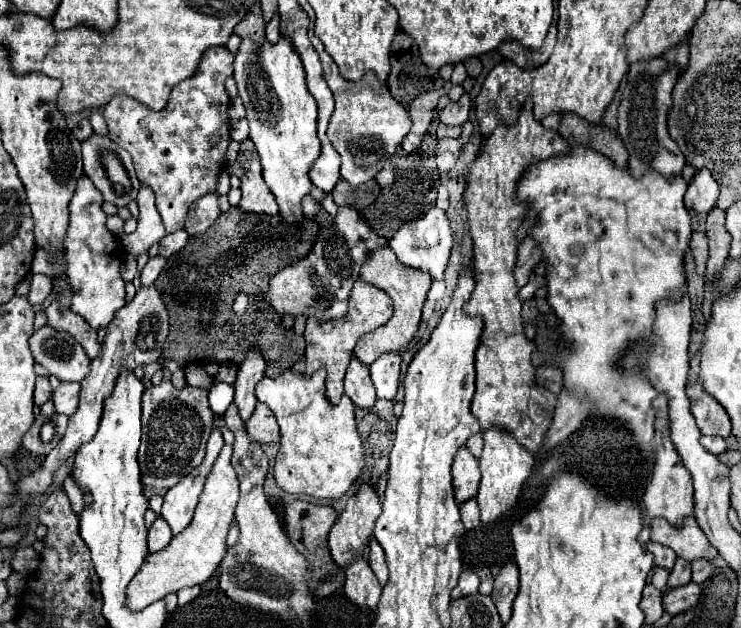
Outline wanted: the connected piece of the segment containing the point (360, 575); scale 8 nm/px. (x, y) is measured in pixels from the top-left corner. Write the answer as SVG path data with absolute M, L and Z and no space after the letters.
M357 557L349 567L345 567L345 575L347 575L343 585L345 595L357 605L375 609L381 597L381 585L375 573L371 571L369 563L363 557Z

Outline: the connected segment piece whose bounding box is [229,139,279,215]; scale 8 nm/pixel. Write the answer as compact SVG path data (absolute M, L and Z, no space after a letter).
M245 139L241 143L241 151L235 163L231 163L229 173L237 175L241 179L241 209L245 213L267 213L267 215L277 215L279 207L269 191L265 187L265 181L261 177L261 165L259 165L259 155L251 139Z

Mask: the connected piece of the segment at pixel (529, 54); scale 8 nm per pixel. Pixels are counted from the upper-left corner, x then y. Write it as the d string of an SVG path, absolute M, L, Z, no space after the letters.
M551 25L551 27L549 27L549 33L547 33L547 37L545 37L545 41L543 41L543 47L541 47L539 51L529 51L529 49L525 49L523 55L511 57L513 63L517 63L521 69L535 69L535 67L539 67L541 63L545 63L545 61L549 59L551 51L553 51L553 45L555 45L555 37L557 37L557 27Z

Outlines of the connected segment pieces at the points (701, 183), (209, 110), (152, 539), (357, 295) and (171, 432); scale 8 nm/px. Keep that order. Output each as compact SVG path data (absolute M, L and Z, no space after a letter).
M701 169L689 183L689 189L685 193L685 205L687 209L693 209L697 213L709 213L715 207L717 197L719 197L717 181L713 179L709 169Z
M223 45L213 47L203 53L195 73L173 87L161 111L153 111L127 95L113 97L103 109L109 139L131 155L139 183L153 189L167 233L183 229L189 205L217 189L217 177L225 167L225 151L231 141L227 115L231 99L225 89L225 81L231 75L233 53Z
M157 517L157 521L149 527L149 537L147 537L147 545L149 545L149 553L157 553L161 549L165 549L171 541L173 533L167 525L167 521L163 517Z
M357 279L345 317L331 319L325 323L315 317L307 319L307 325L305 325L305 341L307 341L305 375L313 375L319 367L327 369L327 399L331 399L331 403L339 403L339 399L343 395L343 377L345 377L345 369L349 365L357 339L363 333L369 333L369 331L377 329L379 325L383 325L391 317L391 313L393 313L391 297L383 289L377 289L369 283L365 283L363 279Z
M169 375L163 377L161 385L149 387L143 393L143 437L139 447L139 463L141 463L141 479L149 489L171 489L185 475L197 469L205 457L205 443L211 433L213 411L207 403L207 389L197 389L185 385L183 389L175 389L169 381Z

